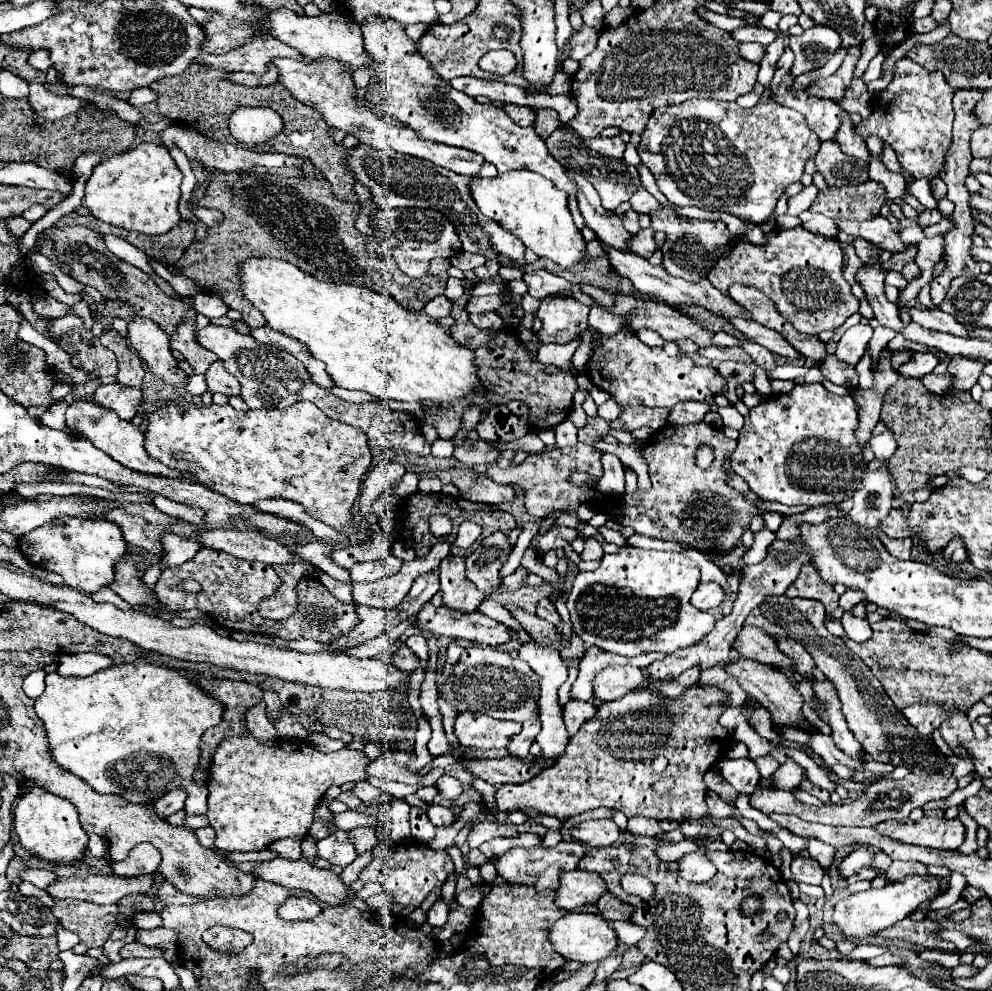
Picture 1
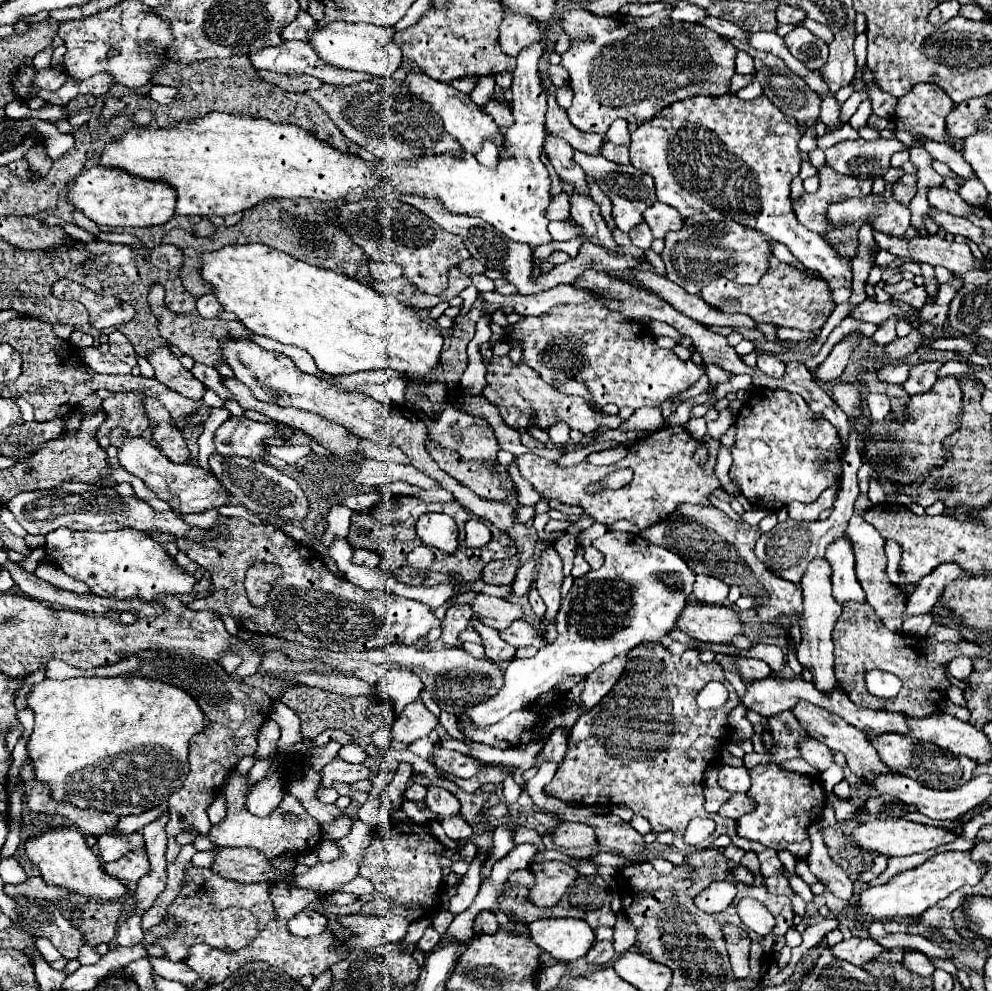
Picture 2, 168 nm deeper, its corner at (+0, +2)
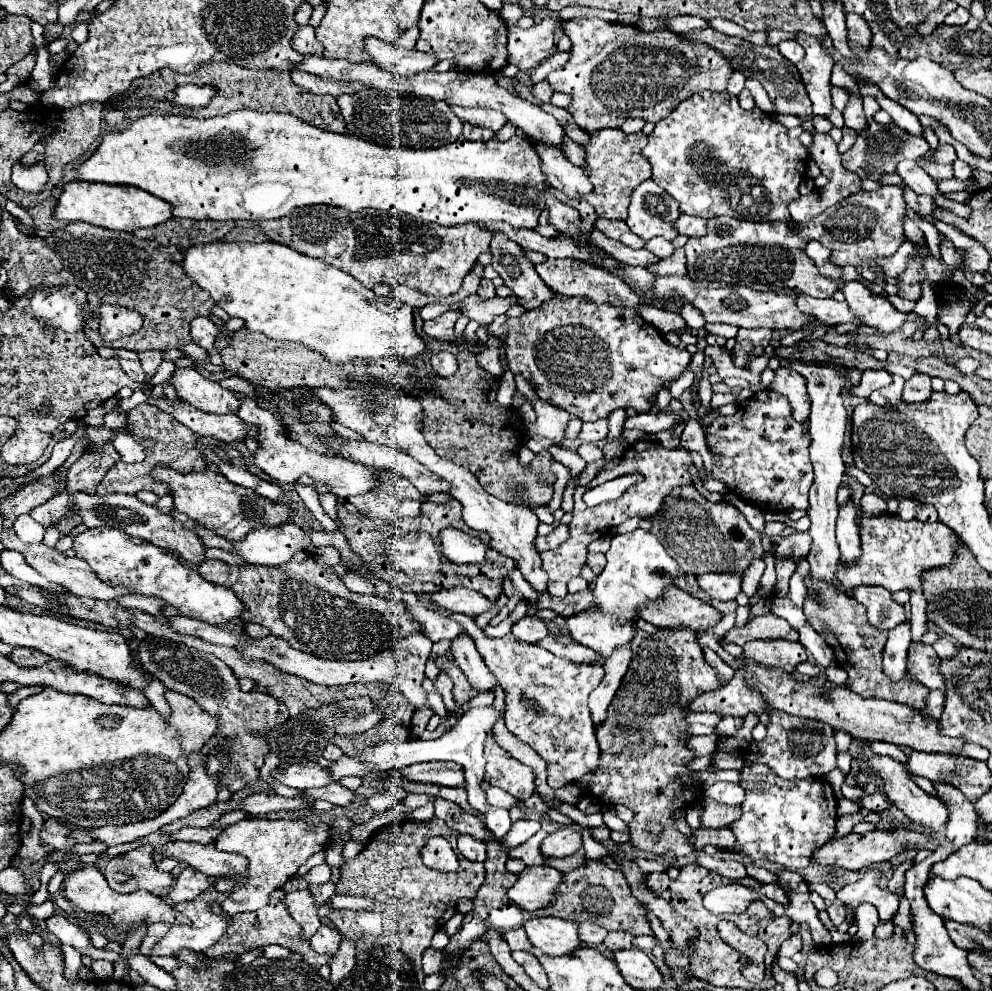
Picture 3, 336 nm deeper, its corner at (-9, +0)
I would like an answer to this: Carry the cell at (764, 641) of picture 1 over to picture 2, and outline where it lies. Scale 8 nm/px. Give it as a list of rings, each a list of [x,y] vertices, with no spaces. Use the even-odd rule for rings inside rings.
[[[692,599],[678,617],[678,631],[706,643],[730,643],[736,635],[744,635],[738,615],[726,605],[702,605]]]

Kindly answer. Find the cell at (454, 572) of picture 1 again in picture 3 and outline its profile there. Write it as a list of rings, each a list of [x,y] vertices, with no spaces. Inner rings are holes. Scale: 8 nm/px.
[[[465,631],[451,641],[449,651],[453,653],[457,665],[465,671],[465,675],[467,675],[467,679],[469,679],[469,683],[471,683],[473,687],[477,687],[479,691],[493,689],[495,677],[493,677],[493,673],[487,669],[483,657],[479,655],[479,651],[477,651],[477,647],[475,647],[475,641],[473,641]]]

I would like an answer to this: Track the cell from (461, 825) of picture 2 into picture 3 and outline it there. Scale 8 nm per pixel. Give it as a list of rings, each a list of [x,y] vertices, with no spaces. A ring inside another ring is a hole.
[[[459,835],[457,839],[457,849],[465,859],[471,861],[485,861],[485,845],[473,839],[471,835]]]

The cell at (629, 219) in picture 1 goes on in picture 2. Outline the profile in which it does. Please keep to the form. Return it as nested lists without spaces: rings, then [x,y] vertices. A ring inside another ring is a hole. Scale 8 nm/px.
[[[642,223],[634,231],[630,231],[630,237],[632,237],[632,243],[636,247],[642,247],[642,249],[650,249],[650,245],[654,241],[654,237],[652,237],[652,233],[650,233],[650,229],[648,229],[646,223]]]

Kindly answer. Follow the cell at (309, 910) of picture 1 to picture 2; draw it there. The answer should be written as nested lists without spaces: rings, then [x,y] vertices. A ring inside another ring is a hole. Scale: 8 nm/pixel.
[[[304,909],[294,919],[288,921],[288,931],[298,937],[312,937],[318,933],[324,933],[328,925],[328,919],[312,909]]]

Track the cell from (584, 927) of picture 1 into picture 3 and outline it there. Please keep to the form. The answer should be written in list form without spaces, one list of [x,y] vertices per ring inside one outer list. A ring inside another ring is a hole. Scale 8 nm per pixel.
[[[535,917],[523,927],[529,941],[549,957],[571,955],[575,949],[583,947],[579,925],[573,921],[563,921],[557,917]]]

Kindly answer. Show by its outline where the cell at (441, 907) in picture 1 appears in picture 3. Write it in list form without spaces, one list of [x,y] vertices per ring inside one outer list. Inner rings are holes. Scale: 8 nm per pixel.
[[[429,947],[425,953],[423,953],[423,971],[425,975],[431,975],[431,973],[439,973],[439,963],[441,963],[441,951],[439,949],[433,949]]]

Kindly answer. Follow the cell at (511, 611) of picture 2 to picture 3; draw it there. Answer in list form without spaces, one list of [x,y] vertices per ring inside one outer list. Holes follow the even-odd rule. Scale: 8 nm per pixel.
[[[451,587],[445,591],[431,593],[429,597],[439,607],[459,611],[469,617],[479,617],[479,615],[493,609],[493,603],[485,595],[479,595],[477,591],[467,591],[465,587]]]

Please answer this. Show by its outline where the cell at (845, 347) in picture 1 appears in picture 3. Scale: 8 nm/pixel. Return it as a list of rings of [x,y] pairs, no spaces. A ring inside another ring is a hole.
[[[781,359],[783,367],[795,369],[797,373],[803,373],[807,379],[807,393],[811,397],[811,415],[809,415],[809,433],[811,433],[811,463],[815,469],[815,483],[811,485],[809,491],[809,503],[811,509],[807,511],[811,519],[811,529],[809,535],[813,537],[811,551],[807,555],[807,561],[811,565],[809,575],[811,581],[823,581],[823,583],[835,583],[837,577],[837,567],[839,567],[839,547],[835,541],[835,519],[837,519],[837,489],[841,483],[841,475],[845,471],[845,463],[841,459],[841,449],[843,449],[843,437],[845,437],[845,427],[847,427],[847,409],[843,407],[843,391],[847,377],[839,369],[827,367],[827,365],[813,365],[813,363],[803,363],[803,361],[791,361],[791,359]]]

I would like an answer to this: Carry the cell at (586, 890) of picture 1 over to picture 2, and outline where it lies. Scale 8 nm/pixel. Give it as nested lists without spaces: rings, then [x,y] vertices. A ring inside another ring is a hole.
[[[532,861],[530,869],[534,869],[534,877],[538,877],[538,881],[534,883],[534,889],[528,891],[528,901],[538,907],[554,907],[568,891],[568,885],[578,877],[578,873],[564,861]]]

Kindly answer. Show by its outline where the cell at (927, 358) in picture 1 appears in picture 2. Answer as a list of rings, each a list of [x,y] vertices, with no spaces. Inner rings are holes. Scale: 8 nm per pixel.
[[[900,363],[900,365],[884,365],[876,375],[884,383],[902,383],[908,377],[908,369],[910,369],[910,365],[906,365],[906,363]]]

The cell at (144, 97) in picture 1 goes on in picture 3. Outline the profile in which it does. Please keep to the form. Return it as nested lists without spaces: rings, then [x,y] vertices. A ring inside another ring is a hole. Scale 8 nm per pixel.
[[[183,85],[175,87],[175,105],[187,105],[187,107],[203,107],[211,101],[215,95],[213,87],[199,87],[199,85]]]

